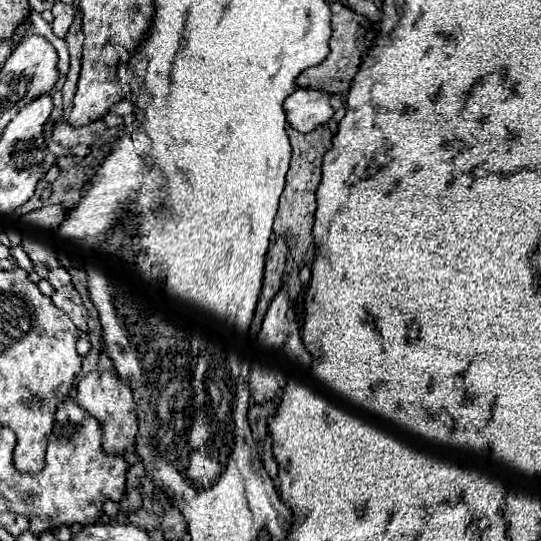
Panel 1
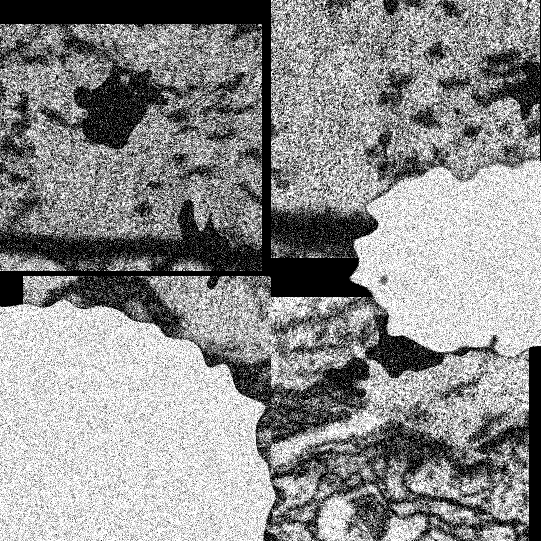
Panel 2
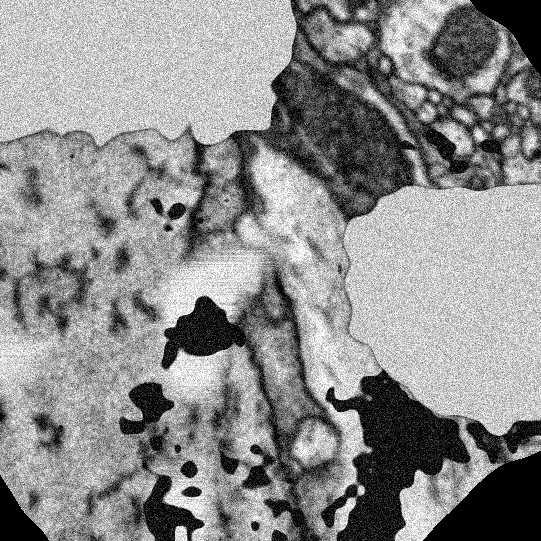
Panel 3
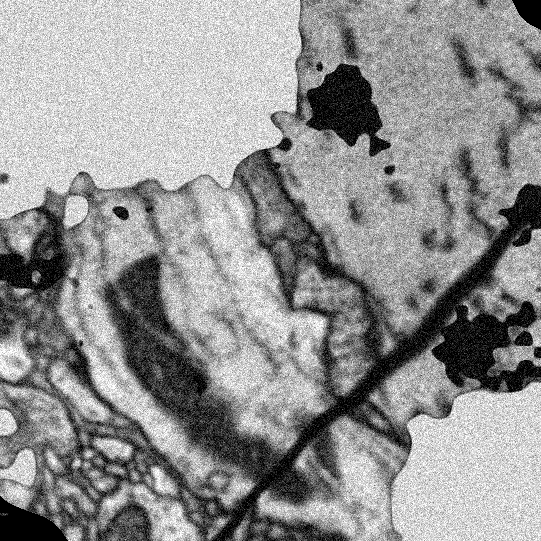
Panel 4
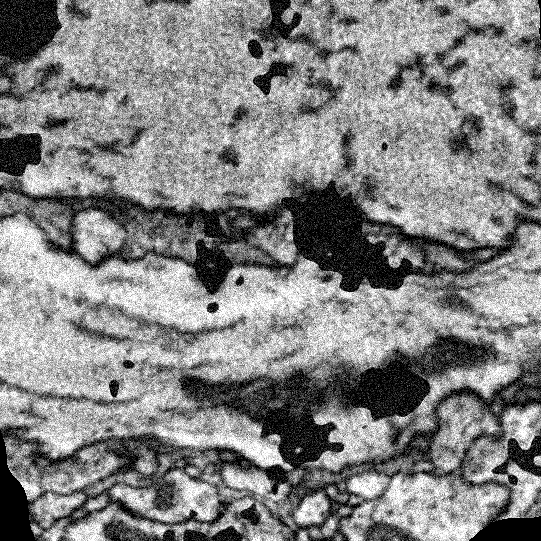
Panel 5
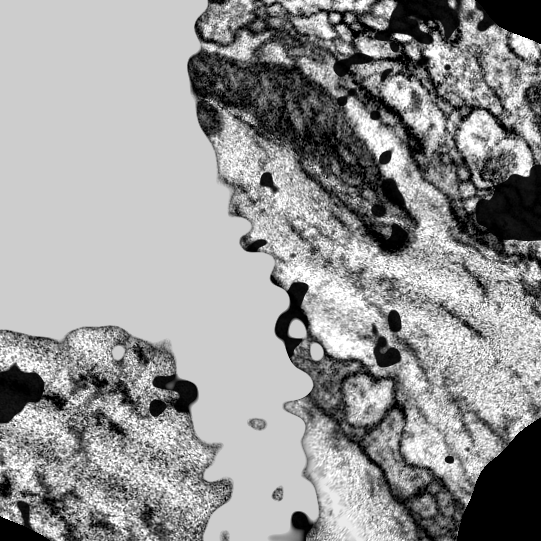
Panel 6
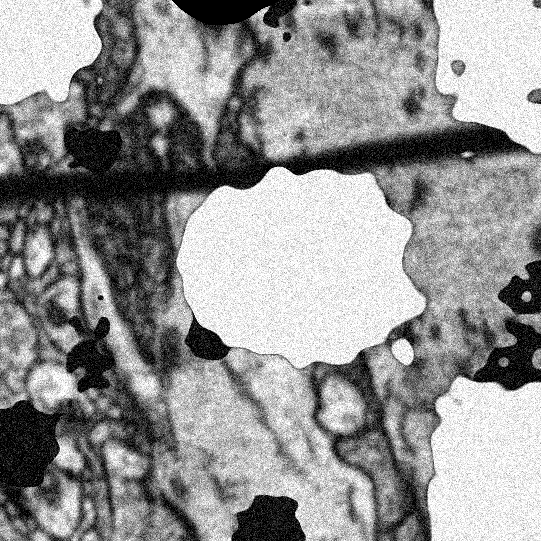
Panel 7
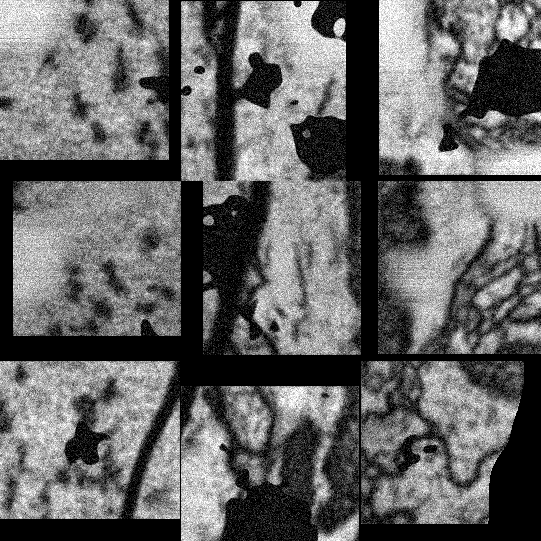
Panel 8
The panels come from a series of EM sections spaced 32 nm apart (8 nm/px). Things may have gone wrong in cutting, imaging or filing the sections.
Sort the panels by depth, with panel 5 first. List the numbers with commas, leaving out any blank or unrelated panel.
5, 4, 8, 6, 2, 7, 1, 3

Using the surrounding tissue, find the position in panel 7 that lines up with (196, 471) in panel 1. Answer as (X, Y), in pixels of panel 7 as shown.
(153, 111)

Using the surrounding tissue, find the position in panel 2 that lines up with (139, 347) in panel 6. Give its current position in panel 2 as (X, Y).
(193, 174)

